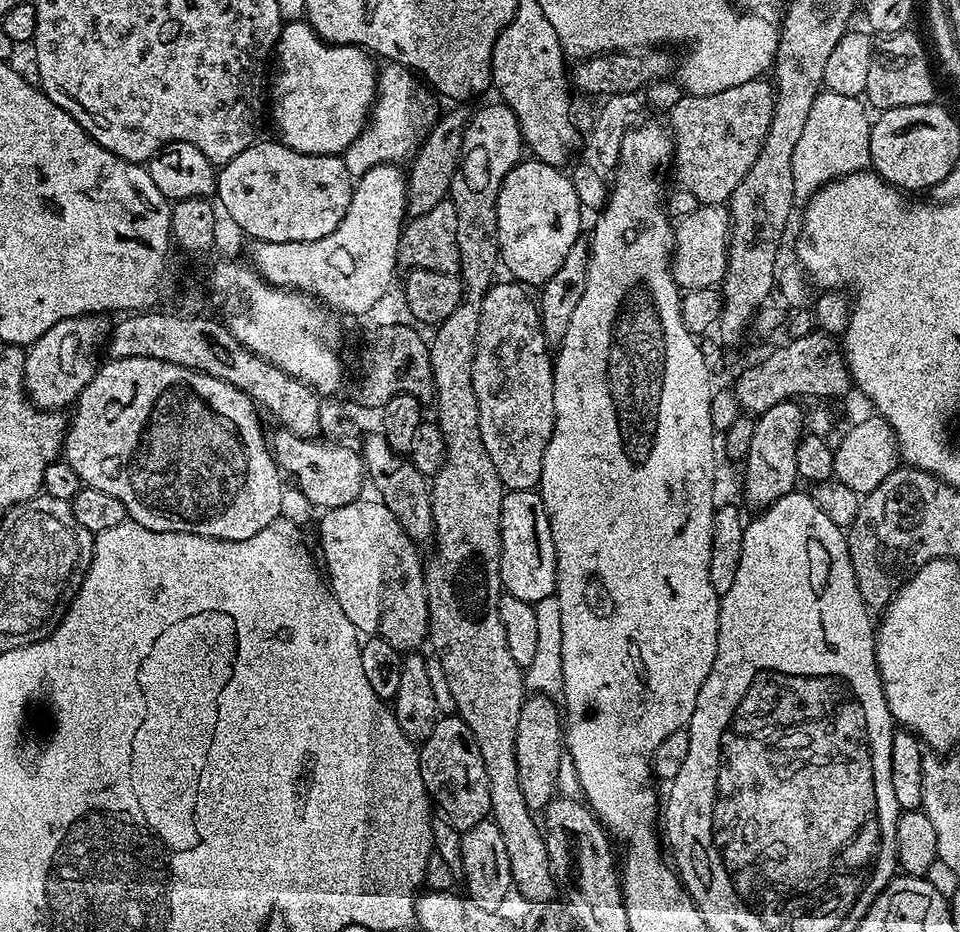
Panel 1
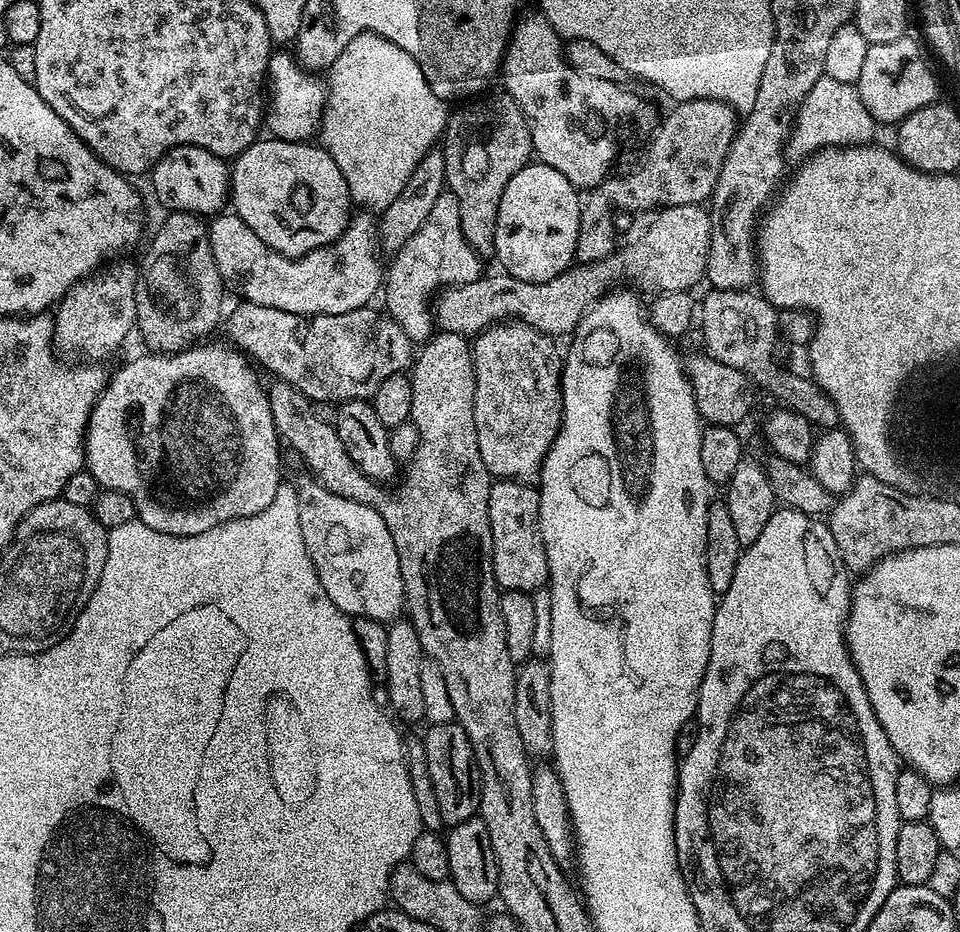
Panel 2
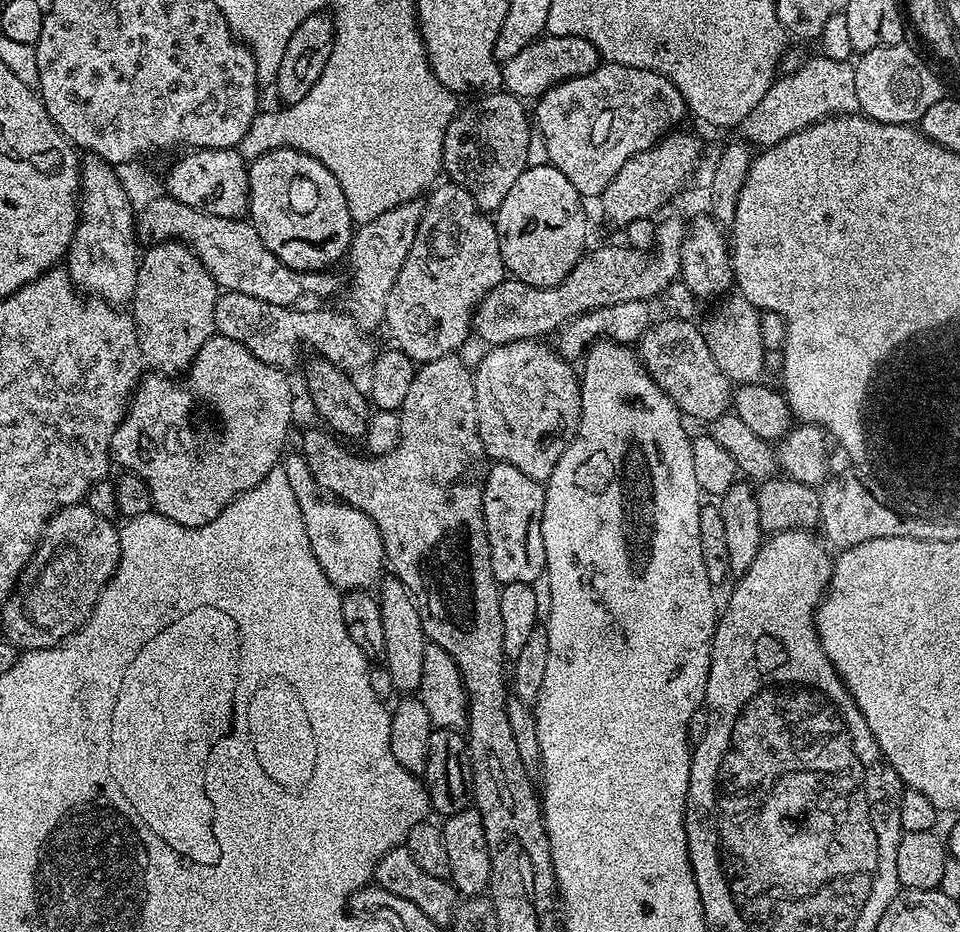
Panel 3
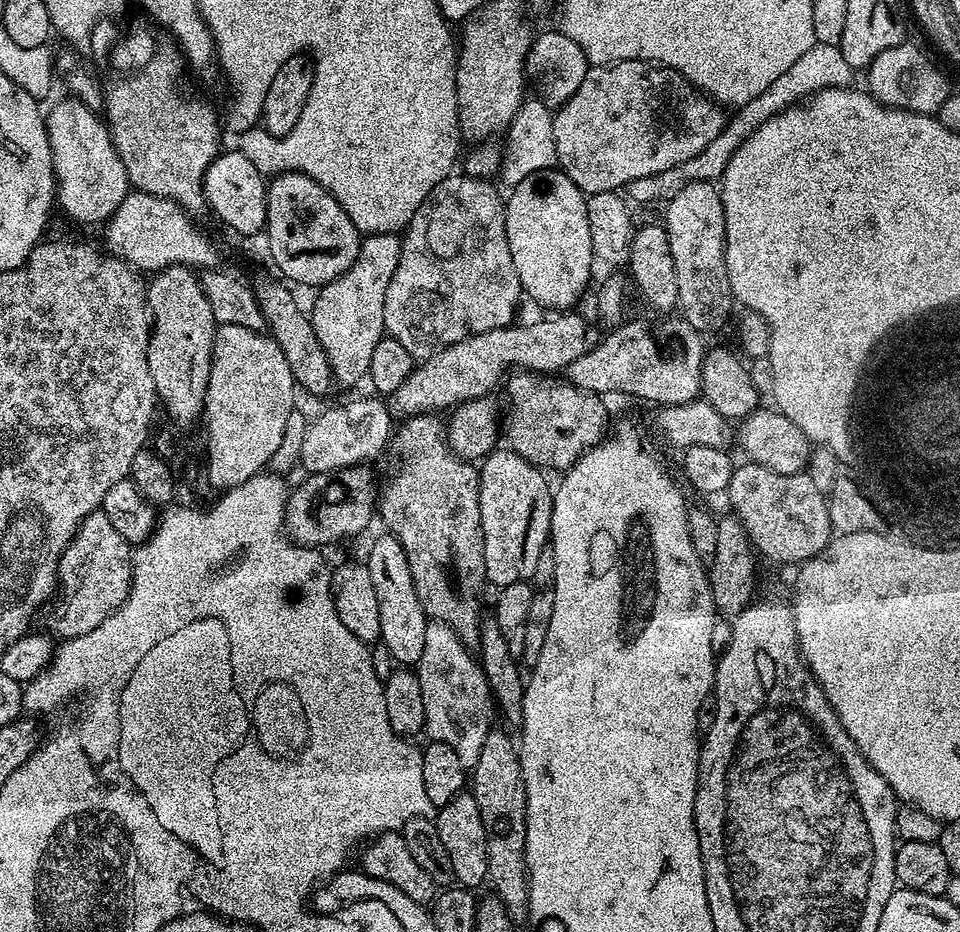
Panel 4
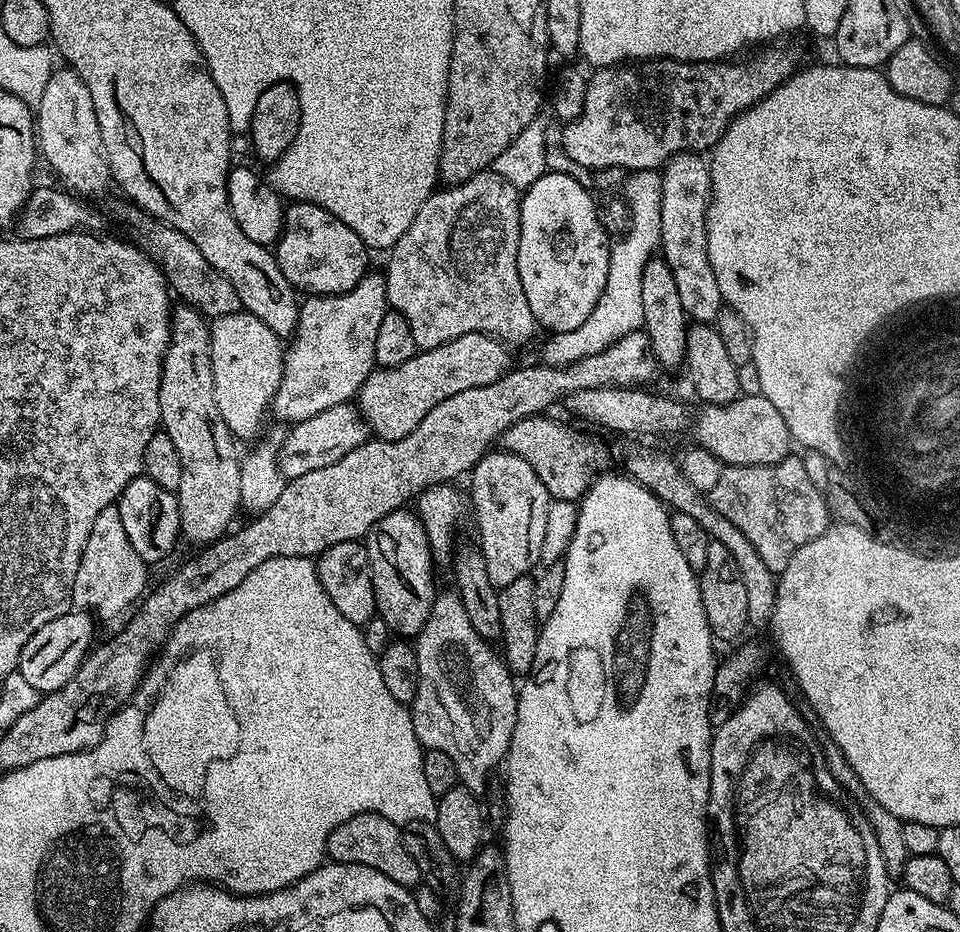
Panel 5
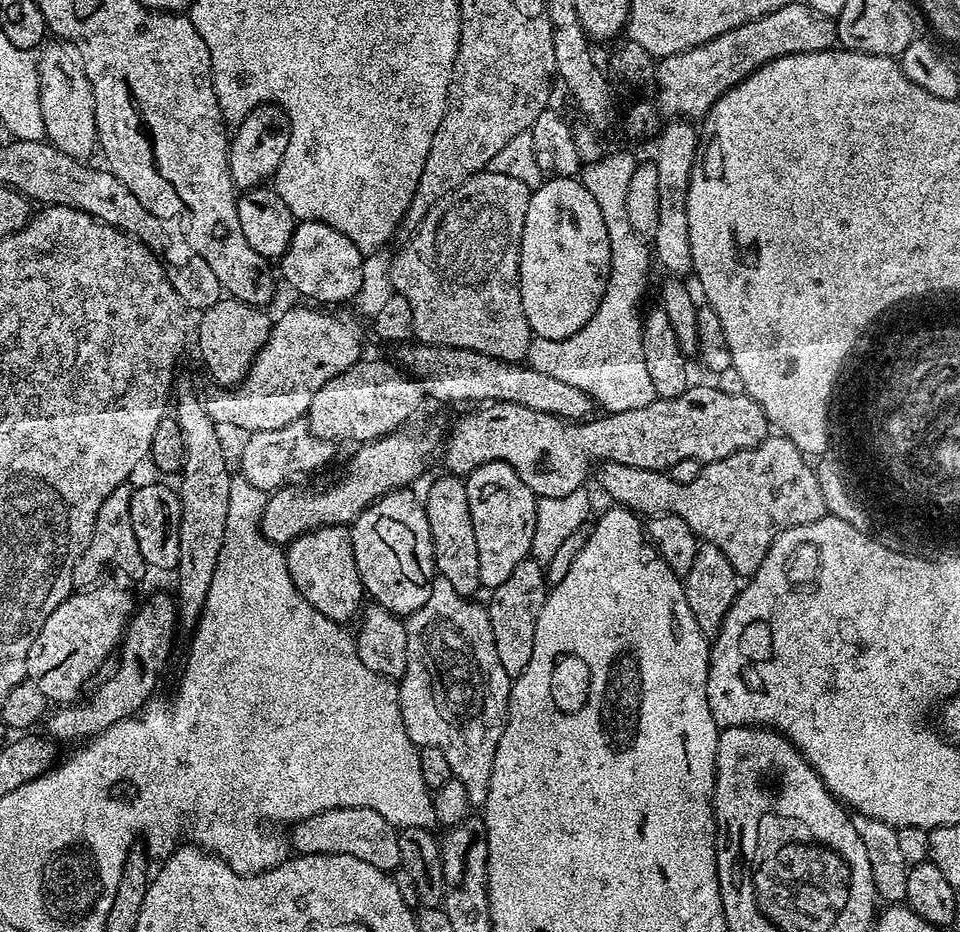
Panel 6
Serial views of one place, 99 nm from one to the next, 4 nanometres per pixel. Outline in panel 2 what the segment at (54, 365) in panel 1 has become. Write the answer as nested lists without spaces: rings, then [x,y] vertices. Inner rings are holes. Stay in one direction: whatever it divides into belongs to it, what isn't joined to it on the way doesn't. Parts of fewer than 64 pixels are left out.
[[[117,259],[115,262],[117,264],[112,264],[107,268],[107,266],[101,267],[99,270],[92,273],[90,276],[85,276],[83,280],[79,280],[78,283],[74,285],[74,287],[68,291],[68,293],[60,299],[60,303],[55,305],[54,308],[54,319],[52,321],[52,338],[55,344],[55,347],[59,349],[61,353],[64,352],[72,352],[77,348],[78,351],[81,352],[83,359],[88,362],[104,362],[104,359],[107,356],[112,356],[116,351],[119,350],[120,347],[124,344],[124,339],[127,338],[128,335],[133,335],[135,326],[136,326],[136,274],[138,271],[137,265],[135,263],[131,264],[128,260],[120,260]]]

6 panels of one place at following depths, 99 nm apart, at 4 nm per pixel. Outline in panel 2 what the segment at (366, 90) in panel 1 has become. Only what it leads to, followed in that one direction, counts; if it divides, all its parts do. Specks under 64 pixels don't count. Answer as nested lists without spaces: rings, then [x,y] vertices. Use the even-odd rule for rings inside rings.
[[[276,50],[268,58],[266,77],[266,111],[262,120],[278,140],[307,141],[317,135],[320,118],[324,115],[326,84],[319,75],[308,72],[296,62],[291,51]]]

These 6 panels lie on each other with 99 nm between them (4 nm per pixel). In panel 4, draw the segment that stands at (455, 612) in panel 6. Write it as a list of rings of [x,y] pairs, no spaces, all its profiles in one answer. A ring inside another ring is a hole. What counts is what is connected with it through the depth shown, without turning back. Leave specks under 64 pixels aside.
[[[430,622],[426,626],[426,647],[422,649],[422,658],[418,665],[418,675],[422,682],[422,703],[426,709],[424,732],[429,741],[437,740],[450,746],[458,754],[465,769],[471,770],[478,762],[478,754],[486,738],[494,731],[492,719],[497,719],[498,709],[492,699],[492,691],[486,682],[486,674],[480,661],[470,653],[469,645],[461,642],[458,634],[450,626],[439,622]]]

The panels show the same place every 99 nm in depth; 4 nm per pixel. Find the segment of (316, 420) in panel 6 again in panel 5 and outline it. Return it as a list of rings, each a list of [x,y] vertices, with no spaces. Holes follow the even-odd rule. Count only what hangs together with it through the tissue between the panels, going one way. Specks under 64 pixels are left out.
[[[475,332],[462,334],[462,338],[454,338],[442,346],[417,351],[414,358],[393,368],[377,367],[360,387],[358,393],[360,415],[363,416],[373,437],[381,440],[406,438],[406,434],[410,434],[410,430],[414,430],[414,426],[418,426],[418,422],[422,422],[422,418],[426,418],[426,414],[430,414],[430,410],[434,410],[438,402],[451,398],[462,390],[474,390],[474,386],[490,386],[498,382],[498,378],[502,378],[513,363],[512,356],[508,352],[511,352],[509,345],[503,340],[497,340],[495,336],[488,336],[484,332]]]

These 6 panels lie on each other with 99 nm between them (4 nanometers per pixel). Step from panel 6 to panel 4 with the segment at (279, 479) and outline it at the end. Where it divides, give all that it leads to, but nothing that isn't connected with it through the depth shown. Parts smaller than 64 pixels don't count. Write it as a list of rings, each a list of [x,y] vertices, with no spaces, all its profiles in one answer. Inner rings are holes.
[[[372,396],[336,404],[321,416],[311,417],[298,461],[305,473],[340,472],[344,468],[364,466],[372,462],[368,460],[374,459],[387,444],[389,447],[394,436],[394,417],[383,399]]]

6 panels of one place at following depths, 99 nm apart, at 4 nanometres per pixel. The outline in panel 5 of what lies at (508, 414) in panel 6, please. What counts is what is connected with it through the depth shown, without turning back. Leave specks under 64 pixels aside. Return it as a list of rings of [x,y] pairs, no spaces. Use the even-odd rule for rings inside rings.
[[[739,395],[725,404],[704,404],[691,421],[692,436],[697,445],[719,458],[721,464],[776,464],[789,455],[794,441],[782,414],[774,410],[774,402],[764,396]],[[548,414],[527,416],[514,422],[504,431],[502,448],[503,451],[518,454],[518,458],[522,458],[522,462],[534,470],[552,500],[579,501],[597,475],[607,469],[604,467],[608,464],[608,448],[602,441],[592,441],[590,437],[551,420]]]

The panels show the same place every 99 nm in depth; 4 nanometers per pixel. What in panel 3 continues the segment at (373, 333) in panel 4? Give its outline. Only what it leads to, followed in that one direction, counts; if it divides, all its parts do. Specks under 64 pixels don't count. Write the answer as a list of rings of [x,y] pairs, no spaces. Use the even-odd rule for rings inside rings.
[[[417,198],[404,202],[402,206],[394,206],[394,210],[386,210],[386,214],[378,214],[378,218],[359,225],[353,231],[346,257],[352,281],[348,284],[342,308],[361,328],[373,330],[384,324],[386,302],[390,298],[390,290],[394,290],[394,278],[398,278],[398,270],[402,270],[402,262],[406,262],[406,254],[410,254],[410,246],[414,246],[423,213],[424,200]]]

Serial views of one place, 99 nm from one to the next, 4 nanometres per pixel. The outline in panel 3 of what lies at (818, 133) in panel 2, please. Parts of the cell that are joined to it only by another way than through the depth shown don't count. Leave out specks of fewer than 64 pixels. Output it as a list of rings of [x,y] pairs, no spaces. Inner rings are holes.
[[[816,54],[797,72],[784,79],[773,80],[770,90],[766,90],[766,98],[762,98],[762,102],[758,102],[758,106],[754,106],[754,110],[750,110],[750,114],[746,114],[738,126],[739,139],[752,146],[760,144],[761,149],[766,149],[830,116],[859,113],[858,94],[854,87],[855,73],[855,67],[849,61]]]

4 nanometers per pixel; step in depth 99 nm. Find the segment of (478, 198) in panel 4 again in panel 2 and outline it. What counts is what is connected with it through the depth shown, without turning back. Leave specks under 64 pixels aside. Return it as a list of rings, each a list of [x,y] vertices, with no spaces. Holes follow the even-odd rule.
[[[445,190],[434,202],[426,222],[392,257],[392,265],[387,265],[382,280],[383,307],[402,330],[414,342],[423,342],[434,332],[433,300],[437,292],[445,286],[464,284],[468,280],[478,280],[482,275],[482,257],[466,242],[462,234],[462,218],[458,214],[458,198]]]

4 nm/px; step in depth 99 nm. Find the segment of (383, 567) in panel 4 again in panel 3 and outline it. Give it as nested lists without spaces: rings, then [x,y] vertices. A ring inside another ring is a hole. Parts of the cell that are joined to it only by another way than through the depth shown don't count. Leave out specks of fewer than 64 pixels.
[[[385,575],[379,581],[378,599],[382,614],[382,635],[386,638],[383,667],[388,667],[388,680],[400,691],[400,694],[412,694],[419,689],[422,682],[422,658],[426,647],[426,637],[422,630],[422,618],[414,606],[412,596],[402,586],[398,577]]]

